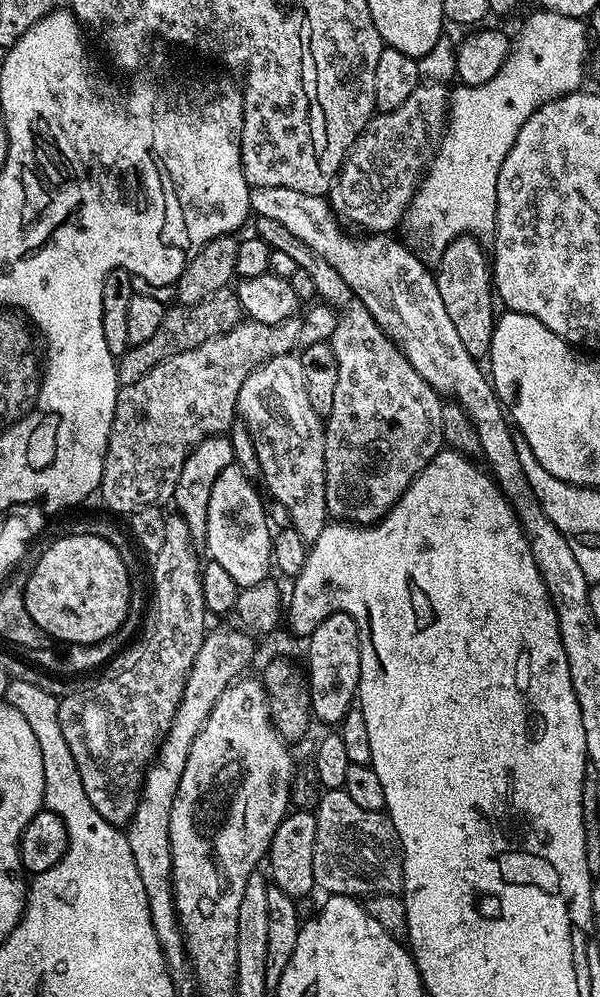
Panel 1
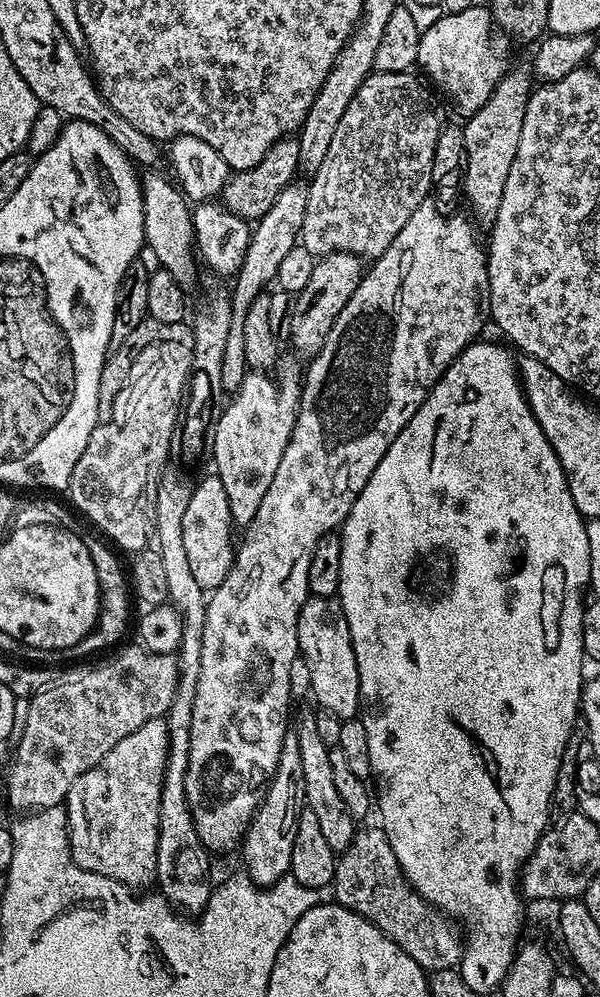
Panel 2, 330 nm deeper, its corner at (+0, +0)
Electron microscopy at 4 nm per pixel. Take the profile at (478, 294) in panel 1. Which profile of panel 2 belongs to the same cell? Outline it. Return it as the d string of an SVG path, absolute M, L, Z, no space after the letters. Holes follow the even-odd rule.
M531 67L516 68L505 71L504 76L494 86L494 94L477 112L471 113L462 127L465 136L465 158L462 167L462 192L472 207L471 215L475 223L484 230L491 229L498 218L498 206L502 206L502 190L506 190L506 174L510 174L510 166L514 162L514 154L518 154L518 138L522 138L522 118L526 118L526 106L534 91L534 73Z

